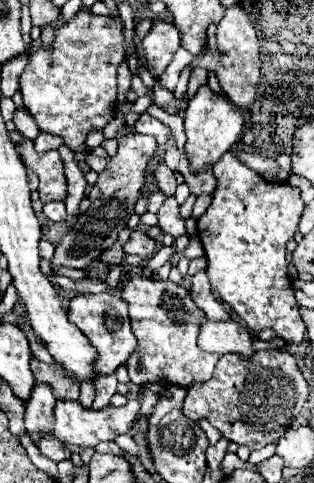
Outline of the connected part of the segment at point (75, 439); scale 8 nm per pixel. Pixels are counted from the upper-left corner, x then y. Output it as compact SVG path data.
M141 398L130 400L126 406L122 408L114 408L114 406L106 406L102 410L86 410L80 406L80 402L58 402L54 408L54 436L70 446L88 446L94 448L100 442L108 442L108 440L116 440L116 436L126 434L132 430L136 414L140 410Z

